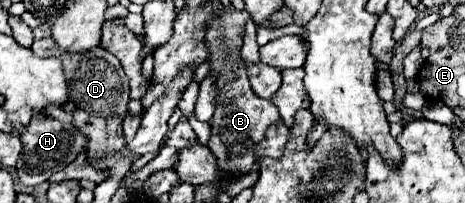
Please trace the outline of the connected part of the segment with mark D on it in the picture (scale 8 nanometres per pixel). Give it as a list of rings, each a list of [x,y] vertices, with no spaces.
[[[42,38],[42,40],[34,40],[32,50],[38,56],[58,56],[64,64],[64,72],[66,72],[66,80],[68,80],[68,88],[70,94],[68,98],[74,102],[74,106],[86,110],[88,114],[94,116],[120,116],[126,118],[128,114],[128,80],[126,74],[122,72],[122,68],[118,66],[116,56],[112,56],[110,52],[106,52],[104,48],[94,48],[92,52],[86,54],[70,54],[70,52],[60,52],[58,46],[52,42],[52,38]]]

